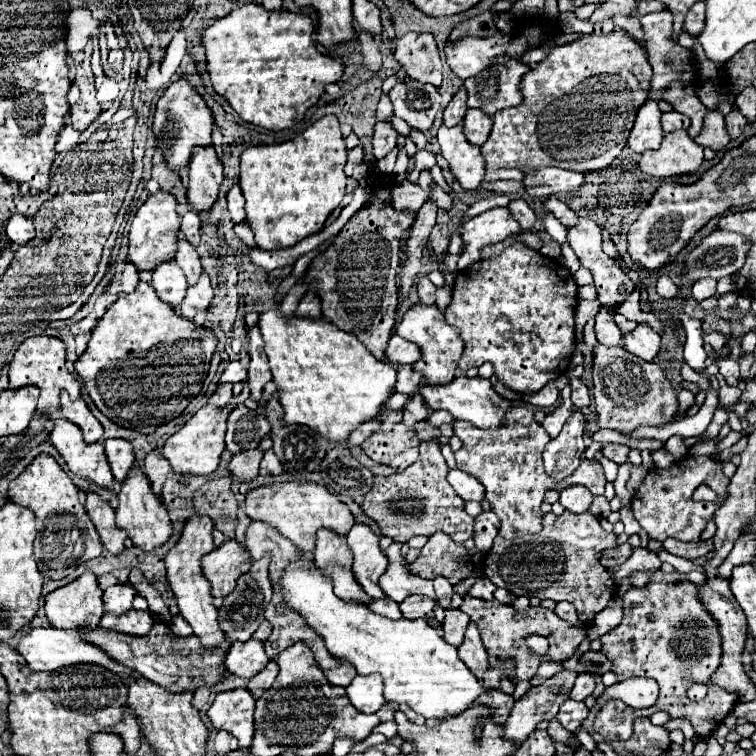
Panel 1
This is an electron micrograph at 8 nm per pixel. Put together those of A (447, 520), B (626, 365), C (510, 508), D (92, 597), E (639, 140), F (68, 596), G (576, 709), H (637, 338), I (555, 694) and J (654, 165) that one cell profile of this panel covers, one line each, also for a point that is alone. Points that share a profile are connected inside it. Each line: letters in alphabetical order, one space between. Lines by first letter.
A
B
C
D F
E
G
H
I
J

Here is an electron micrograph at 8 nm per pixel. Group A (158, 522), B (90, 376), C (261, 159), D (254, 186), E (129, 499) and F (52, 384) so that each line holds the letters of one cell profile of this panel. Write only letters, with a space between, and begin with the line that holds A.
A E
B
C D
F

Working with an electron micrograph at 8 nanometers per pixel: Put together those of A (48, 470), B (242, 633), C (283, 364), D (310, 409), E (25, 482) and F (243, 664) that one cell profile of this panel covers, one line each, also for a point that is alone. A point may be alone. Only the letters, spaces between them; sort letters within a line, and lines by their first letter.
A E
B
C D
F

